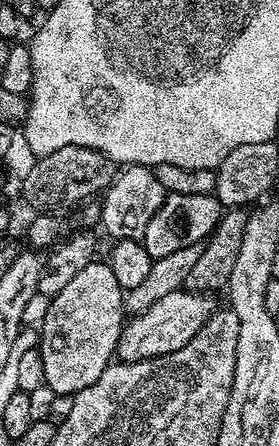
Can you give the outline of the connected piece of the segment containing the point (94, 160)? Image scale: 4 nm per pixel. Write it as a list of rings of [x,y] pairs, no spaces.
[[[60,147],[60,151],[52,151],[52,155],[37,158],[33,162],[35,165],[26,173],[26,178],[22,181],[22,197],[31,205],[34,211],[58,211],[56,209],[66,209],[69,205],[81,206],[99,195],[105,194],[106,188],[113,183],[116,176],[115,162],[105,157],[98,149],[88,147]]]

